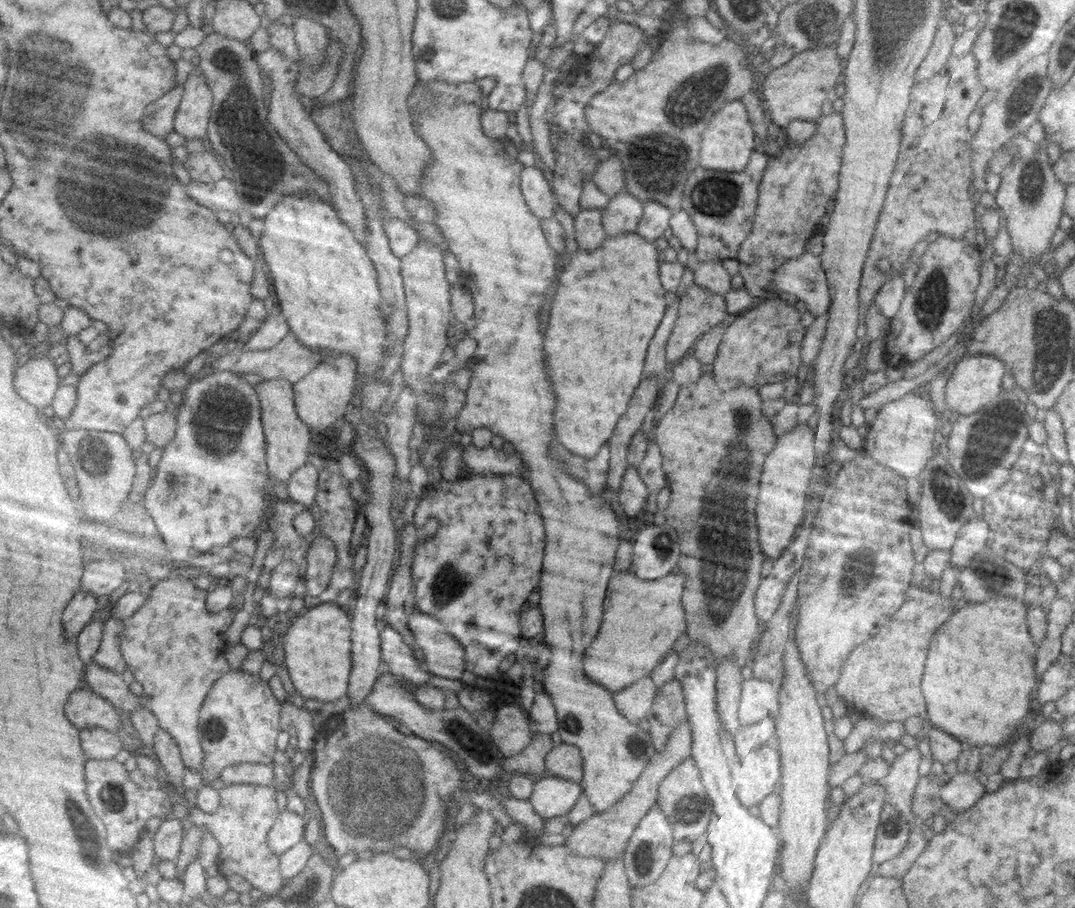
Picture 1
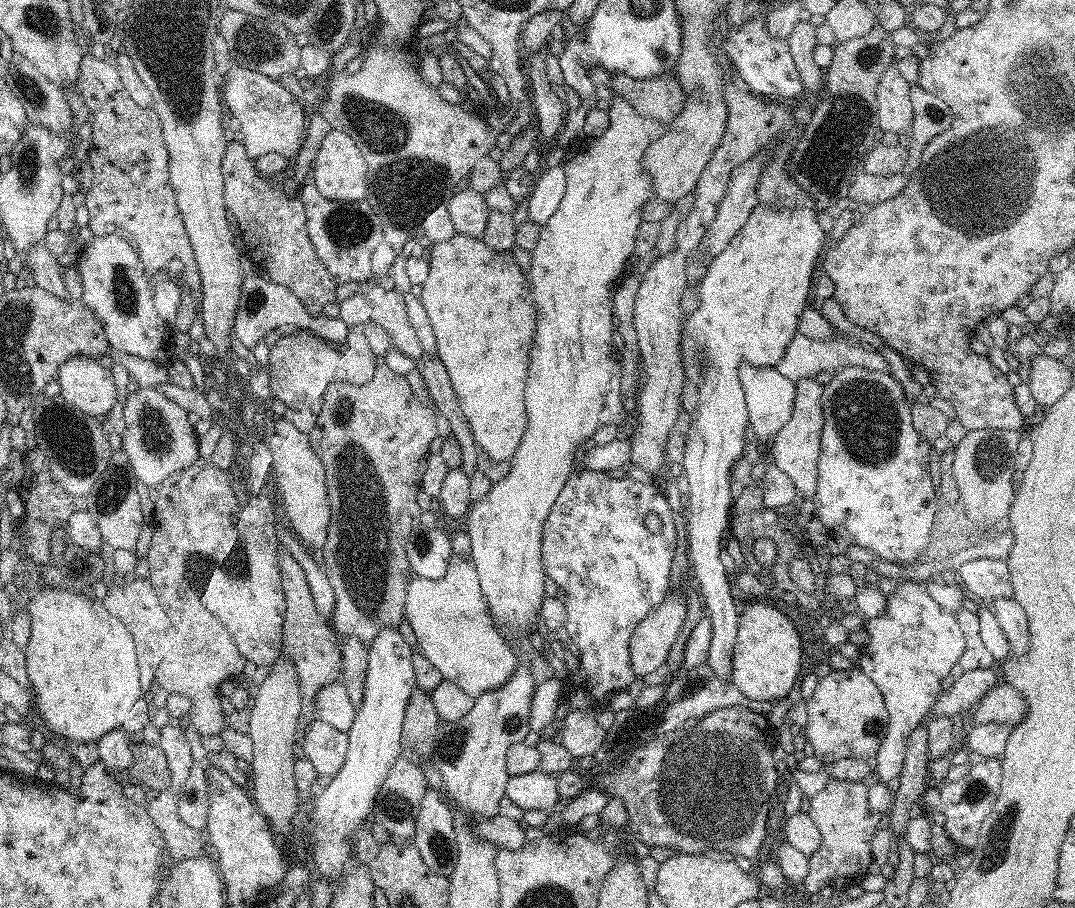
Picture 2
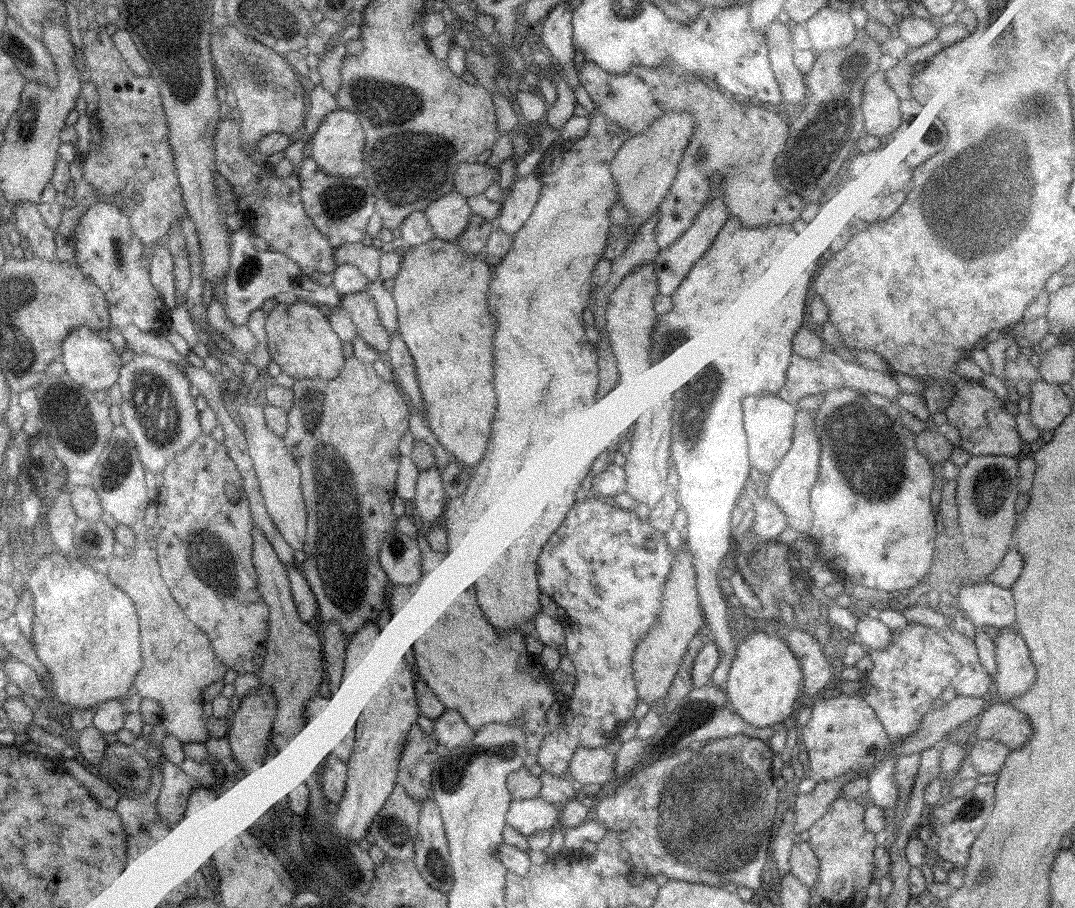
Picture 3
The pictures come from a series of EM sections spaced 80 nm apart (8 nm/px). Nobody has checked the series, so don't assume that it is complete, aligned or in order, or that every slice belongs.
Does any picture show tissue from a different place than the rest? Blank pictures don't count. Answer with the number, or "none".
none

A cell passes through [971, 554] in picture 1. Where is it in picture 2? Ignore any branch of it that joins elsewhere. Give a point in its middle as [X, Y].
[83, 530]

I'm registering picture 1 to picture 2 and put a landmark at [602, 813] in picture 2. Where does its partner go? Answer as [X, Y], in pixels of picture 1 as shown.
[486, 815]

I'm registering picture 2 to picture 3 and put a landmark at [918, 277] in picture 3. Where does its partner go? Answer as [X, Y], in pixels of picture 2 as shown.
[921, 253]

